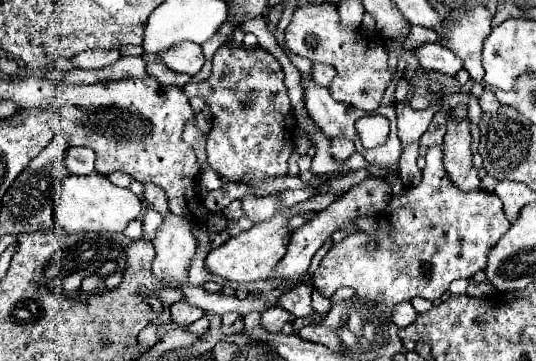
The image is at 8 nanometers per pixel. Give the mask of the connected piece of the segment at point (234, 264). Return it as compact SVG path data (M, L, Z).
M278 212L274 218L254 224L250 230L232 236L226 244L210 250L210 254L204 260L206 268L216 276L230 280L230 282L238 282L238 284L248 284L248 282L270 276L270 272L274 272L278 260L282 260L286 254L286 246L288 246L286 238L290 236L286 222L288 222L288 214Z

